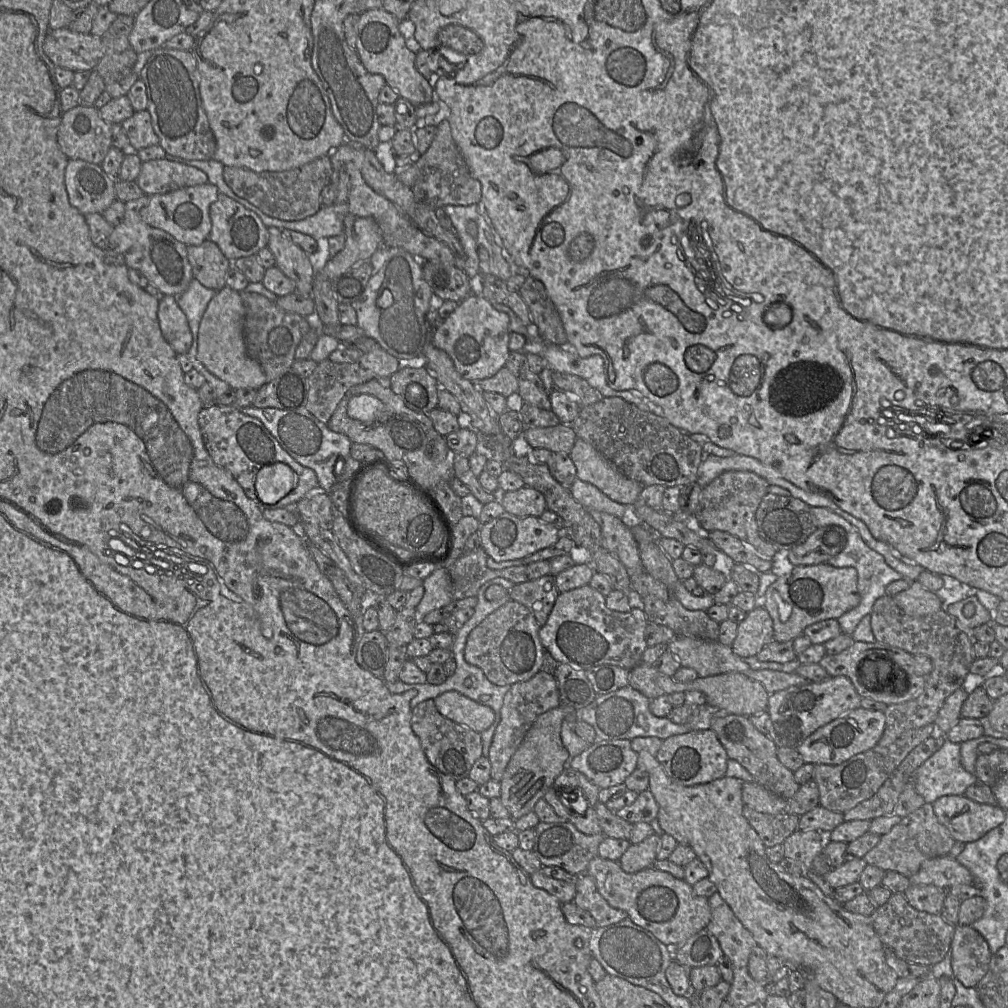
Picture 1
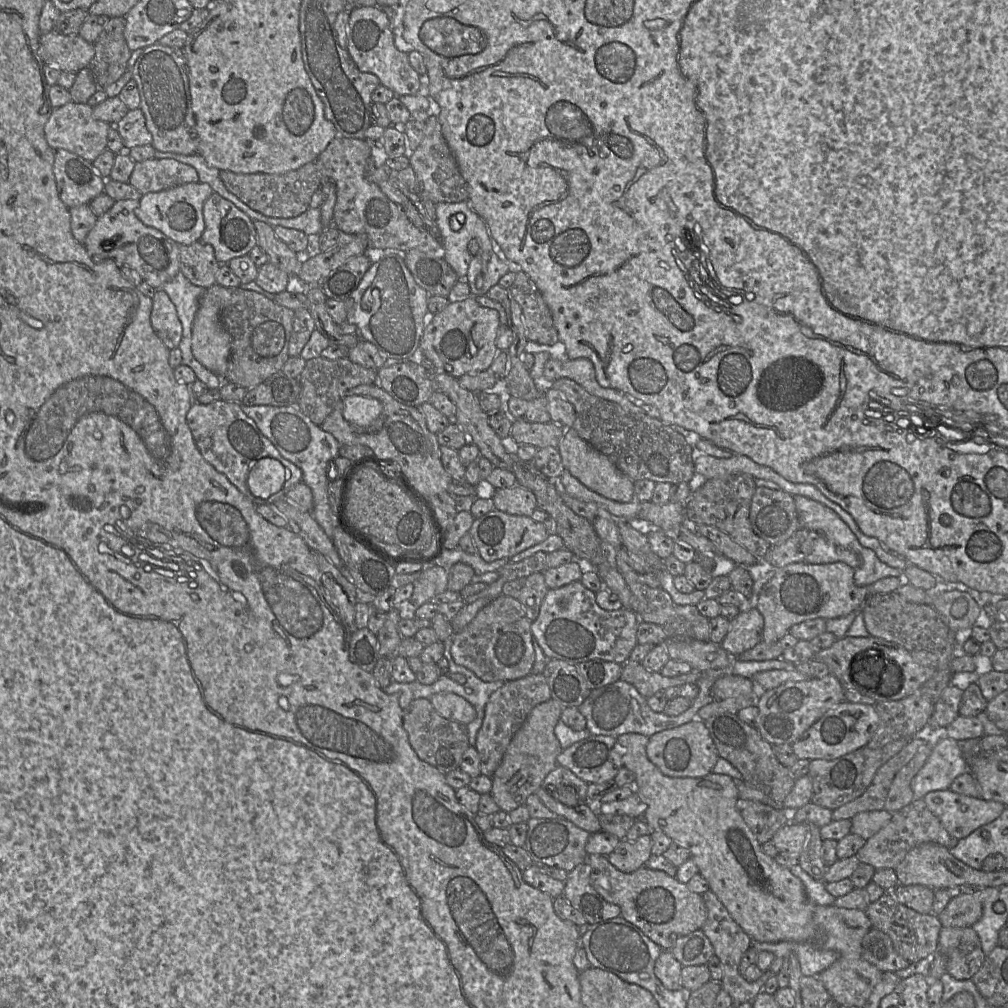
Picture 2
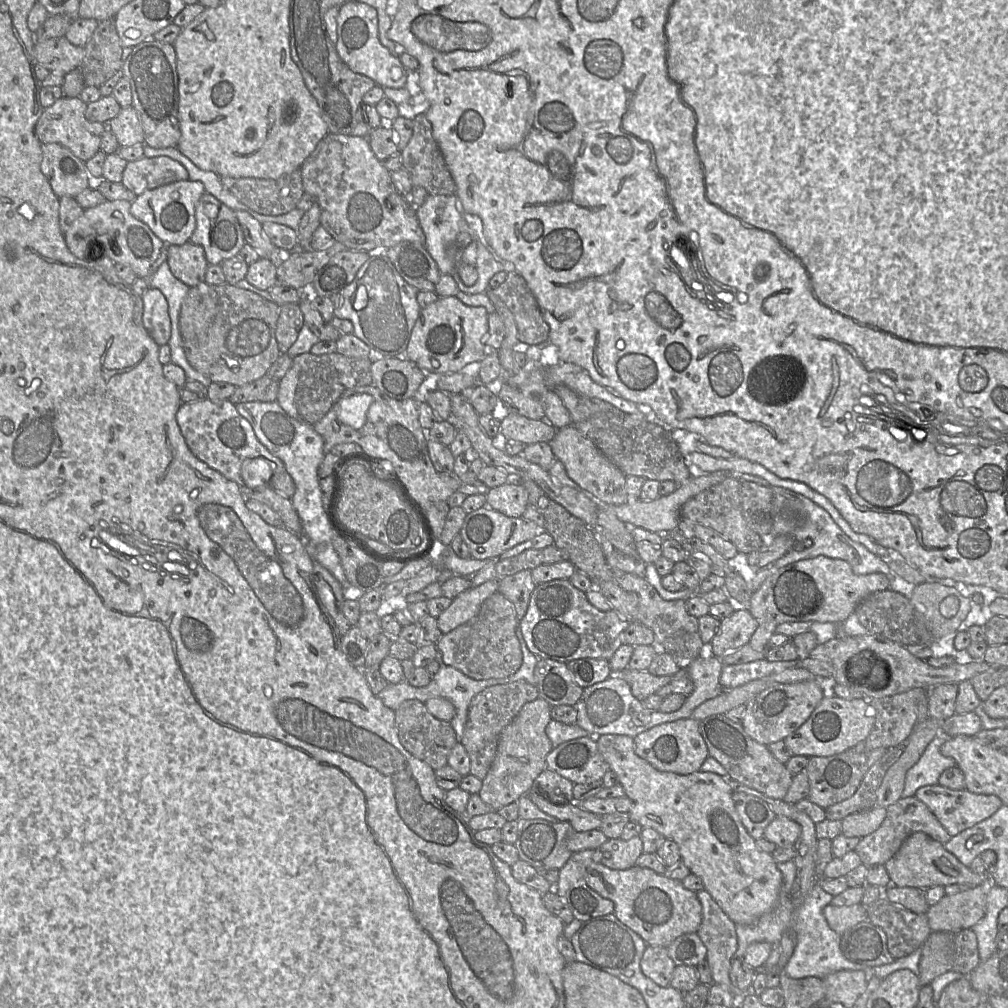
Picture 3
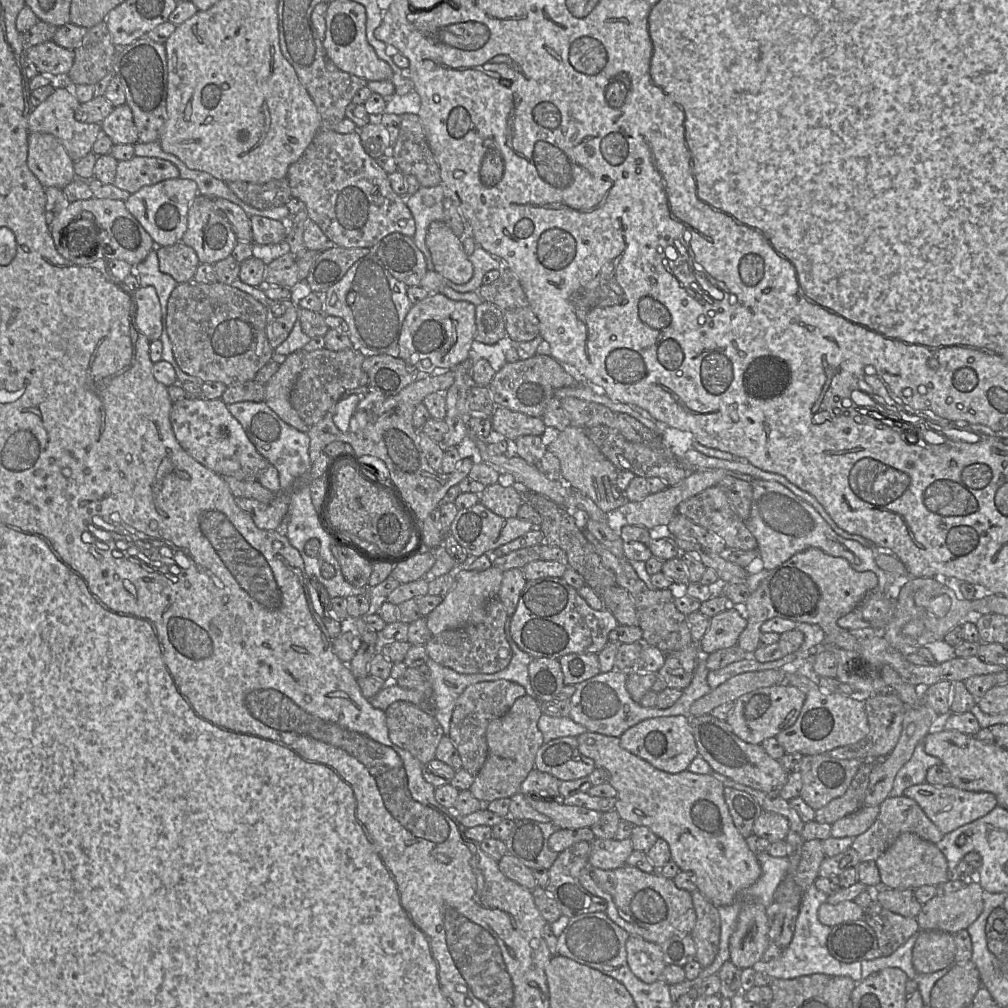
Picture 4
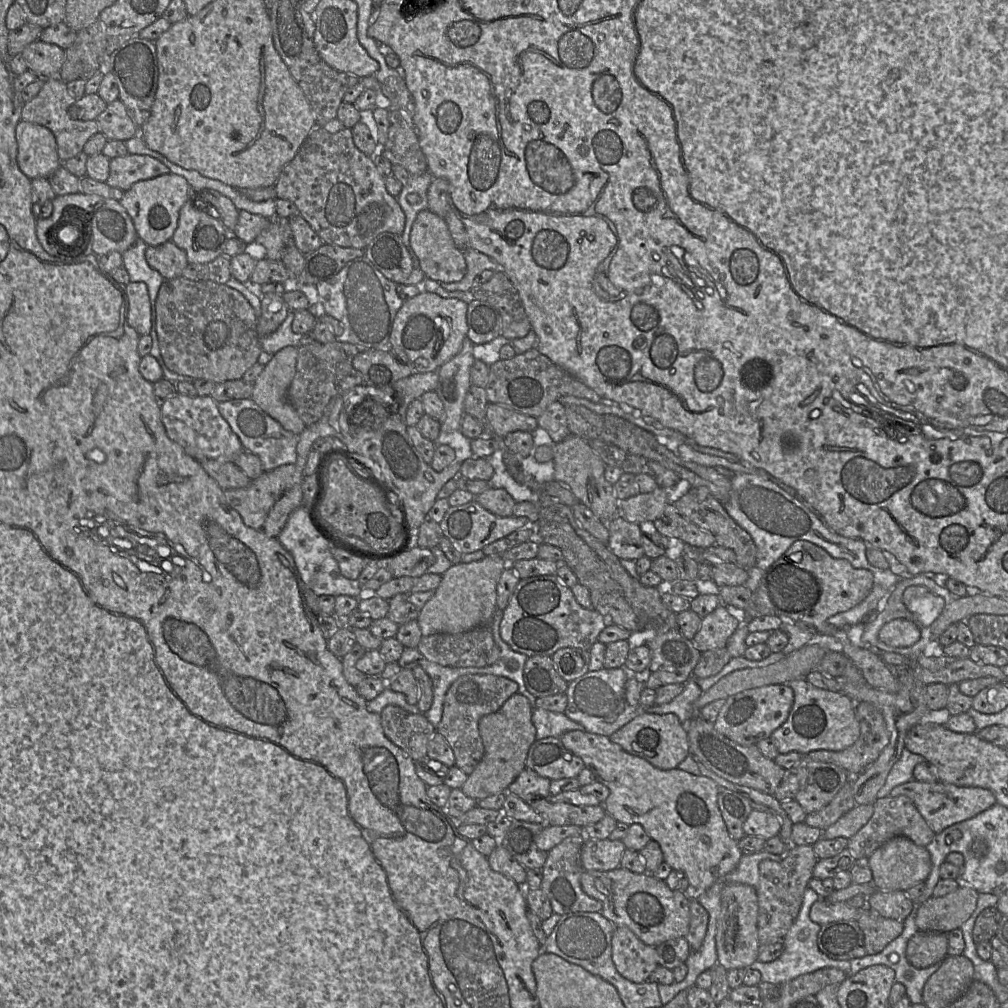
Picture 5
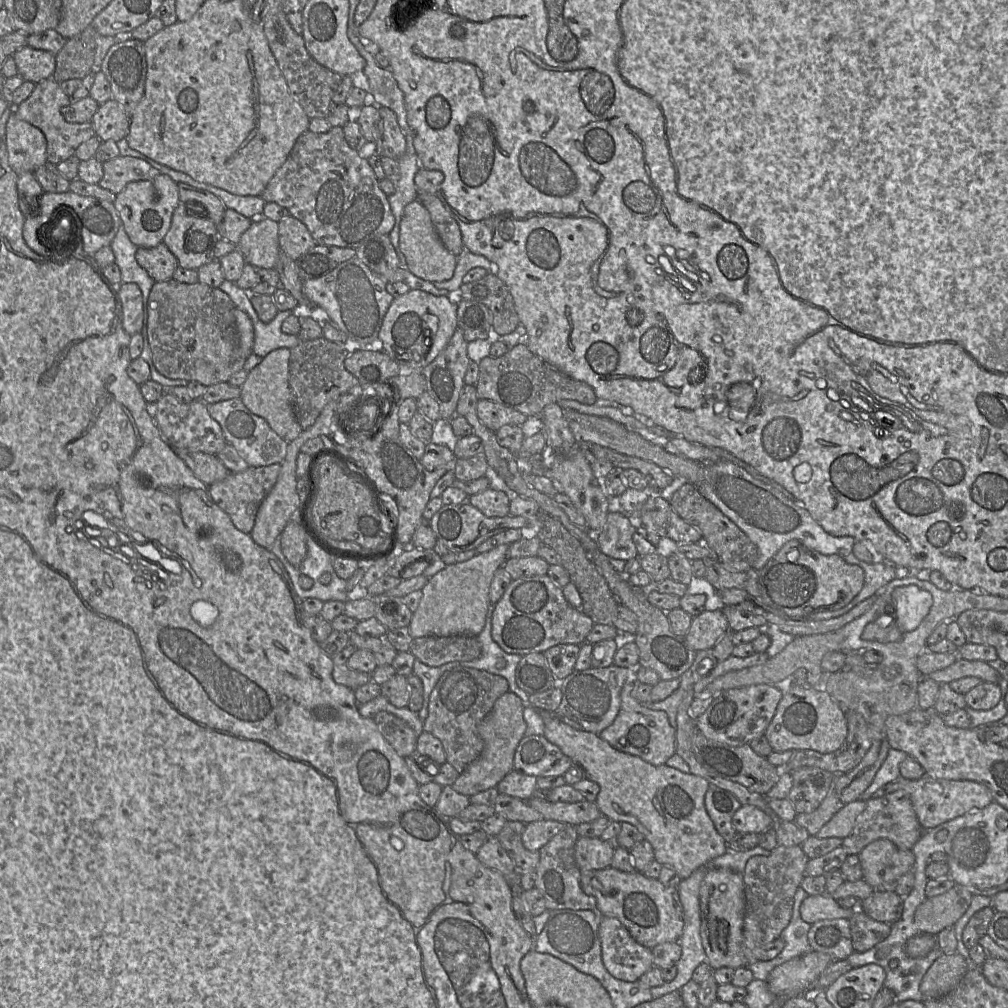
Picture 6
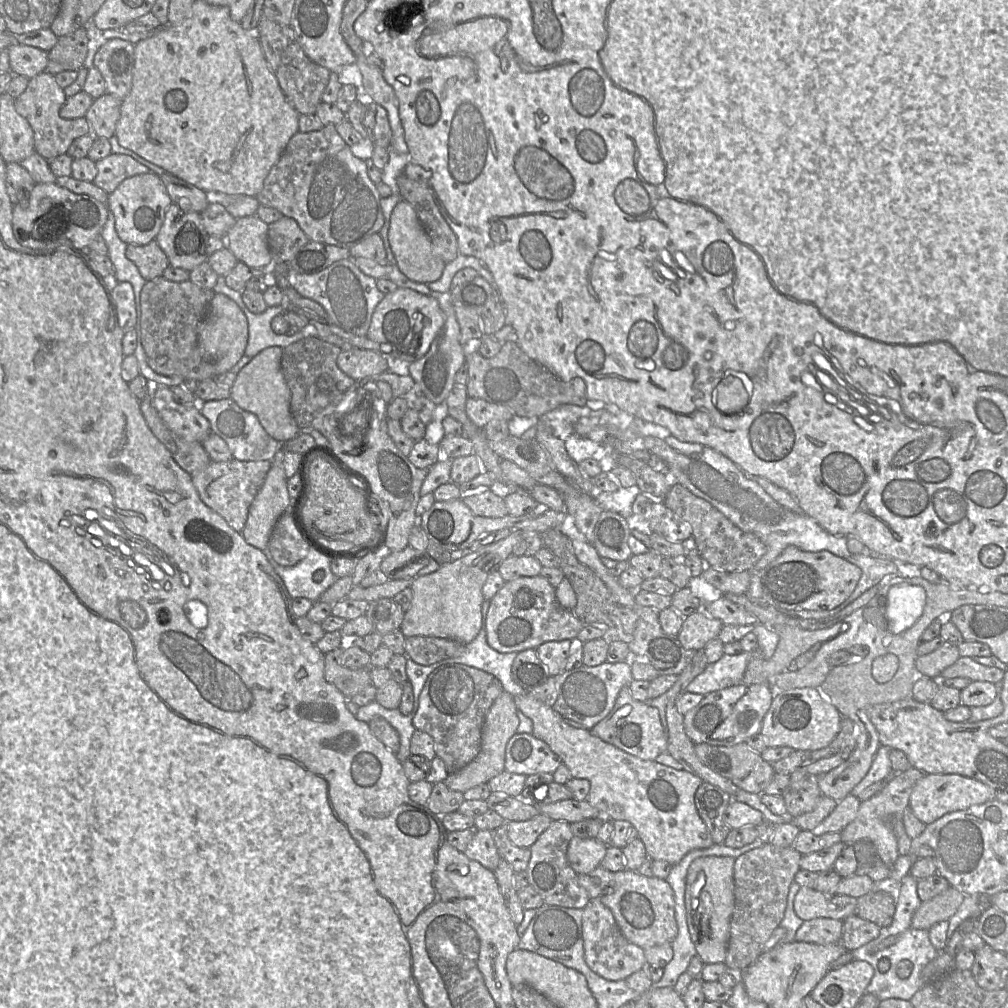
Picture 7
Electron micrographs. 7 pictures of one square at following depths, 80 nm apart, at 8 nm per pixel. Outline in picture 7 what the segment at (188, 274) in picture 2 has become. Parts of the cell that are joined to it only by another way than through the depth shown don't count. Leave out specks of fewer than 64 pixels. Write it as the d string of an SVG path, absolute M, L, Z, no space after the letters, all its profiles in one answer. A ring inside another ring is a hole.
M156 240L145 245L127 244L126 256L137 266L146 281L162 276L164 270L170 265Z

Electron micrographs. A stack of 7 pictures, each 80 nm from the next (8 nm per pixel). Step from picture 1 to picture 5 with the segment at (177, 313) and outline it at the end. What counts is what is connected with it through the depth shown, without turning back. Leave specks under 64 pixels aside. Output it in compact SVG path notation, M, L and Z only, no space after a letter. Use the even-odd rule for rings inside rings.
M129 282L125 286L127 300L126 321L139 335L148 335L152 329L153 309L144 282Z

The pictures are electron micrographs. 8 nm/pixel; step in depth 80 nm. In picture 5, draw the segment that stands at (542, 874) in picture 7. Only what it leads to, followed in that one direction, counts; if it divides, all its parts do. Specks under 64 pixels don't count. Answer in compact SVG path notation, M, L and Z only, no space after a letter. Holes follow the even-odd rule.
M581 835L564 839L557 846L548 851L548 856L542 867L543 878L540 889L549 898L553 912L564 915L577 912L601 912L602 902L588 896L582 889L580 877L584 871L580 854L586 838Z

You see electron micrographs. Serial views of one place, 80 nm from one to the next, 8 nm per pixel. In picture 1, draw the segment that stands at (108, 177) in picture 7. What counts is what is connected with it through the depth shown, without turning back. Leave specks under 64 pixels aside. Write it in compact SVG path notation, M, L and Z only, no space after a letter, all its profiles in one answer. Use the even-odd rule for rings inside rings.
M158 159L142 162L135 181L145 195L154 195L206 184L208 177L198 168Z

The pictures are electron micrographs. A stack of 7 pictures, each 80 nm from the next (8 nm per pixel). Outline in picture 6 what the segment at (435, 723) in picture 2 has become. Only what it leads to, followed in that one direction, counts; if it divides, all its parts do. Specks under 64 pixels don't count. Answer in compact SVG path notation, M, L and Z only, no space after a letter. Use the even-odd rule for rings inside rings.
M386 711L378 712L373 720L399 756L407 758L415 753L418 736L407 722Z

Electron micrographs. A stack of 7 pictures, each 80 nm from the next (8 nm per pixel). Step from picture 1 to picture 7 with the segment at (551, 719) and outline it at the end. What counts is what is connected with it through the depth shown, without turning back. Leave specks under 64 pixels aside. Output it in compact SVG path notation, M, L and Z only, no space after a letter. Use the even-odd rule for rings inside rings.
M503 691L498 696L488 713L486 714L482 732L481 747L478 755L461 770L451 773L443 783L454 791L466 792L467 790L481 784L487 784L490 779L505 771L505 749L510 738L517 733L519 718L514 696Z

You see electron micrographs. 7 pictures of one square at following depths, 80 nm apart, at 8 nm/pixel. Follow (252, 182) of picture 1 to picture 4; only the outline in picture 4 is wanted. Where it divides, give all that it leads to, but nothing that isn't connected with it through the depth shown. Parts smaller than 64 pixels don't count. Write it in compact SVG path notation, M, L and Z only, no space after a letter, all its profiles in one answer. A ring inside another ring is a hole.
M286 177L266 183L230 181L226 184L239 199L257 209L284 206L292 198Z

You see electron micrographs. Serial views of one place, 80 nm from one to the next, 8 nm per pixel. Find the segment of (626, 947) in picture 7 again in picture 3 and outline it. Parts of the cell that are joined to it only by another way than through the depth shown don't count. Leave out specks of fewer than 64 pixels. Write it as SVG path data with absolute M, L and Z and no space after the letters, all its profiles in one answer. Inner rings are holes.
M648 945L641 958L640 967L647 978L660 987L668 987L676 964L668 956L665 947Z

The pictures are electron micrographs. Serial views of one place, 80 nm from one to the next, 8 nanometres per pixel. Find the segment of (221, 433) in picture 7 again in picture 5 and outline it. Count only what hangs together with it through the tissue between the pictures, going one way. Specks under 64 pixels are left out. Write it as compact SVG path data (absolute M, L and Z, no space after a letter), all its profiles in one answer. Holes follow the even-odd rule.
M233 399L218 403L218 410L238 436L245 451L259 457L264 471L282 465L295 464L299 435L284 429L279 422L269 416L252 399Z

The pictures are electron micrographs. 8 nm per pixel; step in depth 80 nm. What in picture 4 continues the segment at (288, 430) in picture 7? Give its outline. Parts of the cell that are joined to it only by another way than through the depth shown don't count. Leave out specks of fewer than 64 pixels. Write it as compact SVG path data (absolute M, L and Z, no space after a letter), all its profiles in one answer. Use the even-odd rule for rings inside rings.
M304 350L293 352L280 363L279 369L265 384L266 403L285 423L301 431L308 432L309 426L300 418L291 404L290 393L300 373L300 356Z

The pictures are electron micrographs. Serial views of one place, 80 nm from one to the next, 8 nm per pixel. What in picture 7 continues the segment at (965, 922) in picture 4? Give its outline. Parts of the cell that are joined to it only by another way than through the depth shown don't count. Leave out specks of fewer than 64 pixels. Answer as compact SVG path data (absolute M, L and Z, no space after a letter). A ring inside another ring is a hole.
M950 886L943 893L921 904L913 916L912 927L928 931L933 925L948 921L957 912L964 898L963 892Z

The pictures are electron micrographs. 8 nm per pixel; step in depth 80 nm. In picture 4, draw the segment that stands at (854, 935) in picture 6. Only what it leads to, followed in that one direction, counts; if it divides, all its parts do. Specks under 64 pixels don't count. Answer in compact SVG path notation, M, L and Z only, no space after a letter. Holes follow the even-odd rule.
M876 900L864 908L863 920L875 931L879 950L884 956L892 955L911 936L920 931L916 917L893 913L883 908Z

